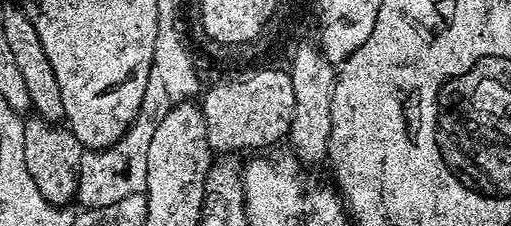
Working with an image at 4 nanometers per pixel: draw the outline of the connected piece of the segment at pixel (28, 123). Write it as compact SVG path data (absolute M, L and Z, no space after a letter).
M37 116L27 117L22 123L24 128L24 164L28 168L28 176L32 176L36 188L40 188L40 196L54 206L69 207L75 201L78 188L81 156L84 148L80 140L65 125L45 122Z

